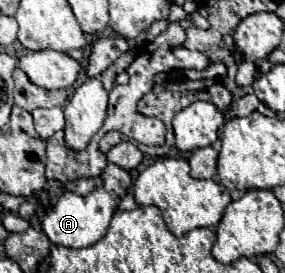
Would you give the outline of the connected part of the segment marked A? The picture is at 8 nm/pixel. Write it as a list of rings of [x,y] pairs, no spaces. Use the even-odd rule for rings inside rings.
[[[107,164],[101,178],[105,180],[103,186],[93,190],[87,198],[83,198],[75,192],[63,192],[61,198],[55,202],[53,210],[43,216],[41,228],[53,244],[67,246],[67,248],[85,248],[105,236],[109,222],[111,222],[111,216],[117,210],[117,202],[127,192],[127,188],[131,184],[131,174],[127,170],[121,170],[119,166]]]

